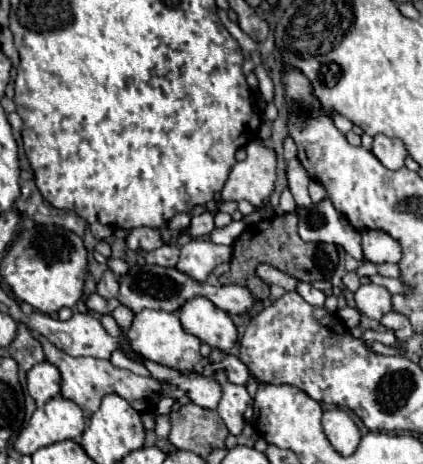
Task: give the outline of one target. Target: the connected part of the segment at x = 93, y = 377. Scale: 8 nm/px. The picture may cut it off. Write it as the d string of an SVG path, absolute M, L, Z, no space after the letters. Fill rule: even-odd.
M39 336L39 342L41 342L43 350L45 350L47 362L57 366L59 372L61 372L61 394L67 400L73 400L83 410L85 418L91 418L91 414L97 410L101 398L107 396L107 394L117 394L117 396L125 398L141 414L153 412L157 408L159 400L165 394L163 384L153 380L153 378L143 378L143 376L133 374L131 370L115 368L109 360L101 360L101 358L73 358L73 356L65 354L63 350L59 350L55 344L51 344L45 336Z

